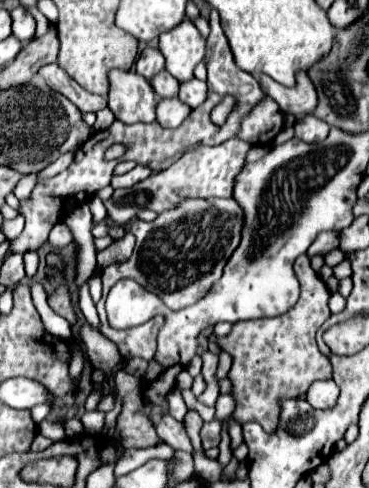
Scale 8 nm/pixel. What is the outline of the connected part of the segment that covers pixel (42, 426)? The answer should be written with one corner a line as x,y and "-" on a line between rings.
43,421
39,423
39,433
53,439
53,441
59,441
59,439
65,439
65,433
63,433
63,427
61,423
49,423
49,421

